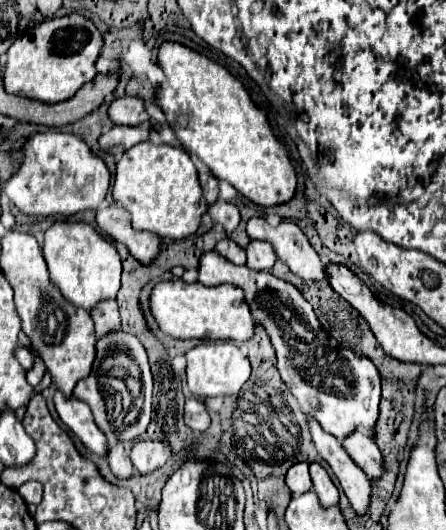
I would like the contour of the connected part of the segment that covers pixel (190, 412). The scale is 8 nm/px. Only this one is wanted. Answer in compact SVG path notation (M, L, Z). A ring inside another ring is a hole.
M188 399L184 407L184 421L194 431L206 431L210 427L210 415L206 411L206 405L200 399Z

